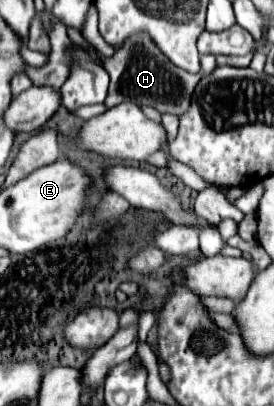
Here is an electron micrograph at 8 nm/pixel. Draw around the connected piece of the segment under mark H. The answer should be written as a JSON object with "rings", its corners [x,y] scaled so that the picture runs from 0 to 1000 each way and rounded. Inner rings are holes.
{"rings":[[[248,74],[248,89],[277,113],[299,113],[328,133],[350,133],[372,167],[401,182],[401,217],[380,246],[387,266],[409,266],[416,256],[445,251],[496,251],[555,261],[584,281],[635,281],[650,291],[686,271],[693,232],[708,232],[708,212],[723,207],[730,182],[693,182],[650,163],[628,163],[628,153],[591,128],[577,128],[562,103],[547,103],[547,89],[533,79],[482,84],[482,94],[460,94],[460,103],[438,118],[423,118],[401,143],[358,133],[358,123],[343,123],[343,113],[314,103],[299,74]],[[628,167],[635,167],[635,222],[628,222]]]}

